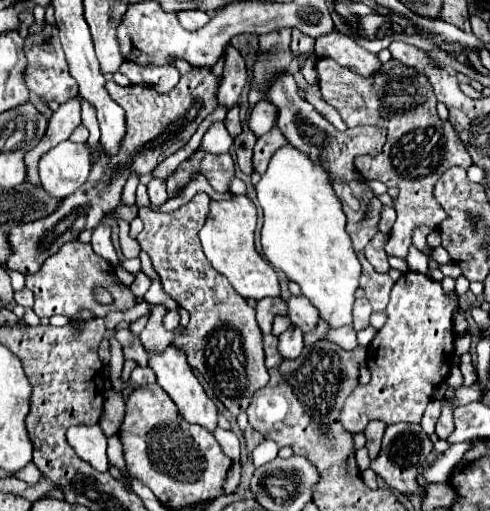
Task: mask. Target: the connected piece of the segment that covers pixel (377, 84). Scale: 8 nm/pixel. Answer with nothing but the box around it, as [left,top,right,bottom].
[317,58,471,258]

